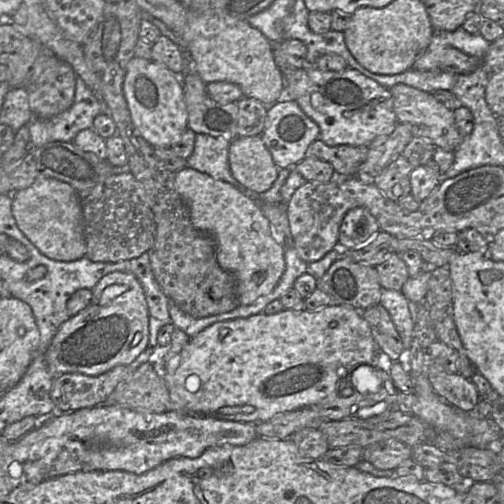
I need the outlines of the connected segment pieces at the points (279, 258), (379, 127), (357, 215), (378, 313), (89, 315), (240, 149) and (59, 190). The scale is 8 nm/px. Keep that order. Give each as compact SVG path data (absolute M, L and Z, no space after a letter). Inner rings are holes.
M189 167L175 173L175 189L189 209L192 225L213 238L219 265L234 276L239 305L250 305L259 297L271 293L281 279L286 264L283 248L274 239L270 222L258 204L228 182L216 180Z
M307 69L298 82L284 86L277 102L284 101L295 101L299 105L302 111L319 126L319 139L328 146L368 146L377 137L391 134L398 124L390 91L353 69L346 69L343 72Z
M364 207L350 209L339 228L338 243L348 249L358 249L380 230L376 218Z
M381 303L367 309L355 309L368 322L372 336L393 361L398 360L404 350L401 337L388 311Z
M113 272L100 279L91 292L90 304L59 327L45 353L48 369L54 376L72 372L97 376L119 365L135 366L145 355L149 342L149 312L137 277L132 273Z
M260 136L231 141L228 161L233 177L257 193L268 191L279 174L279 168Z
M41 179L12 194L12 214L28 240L46 257L70 262L85 257L86 242L78 192L56 179Z

